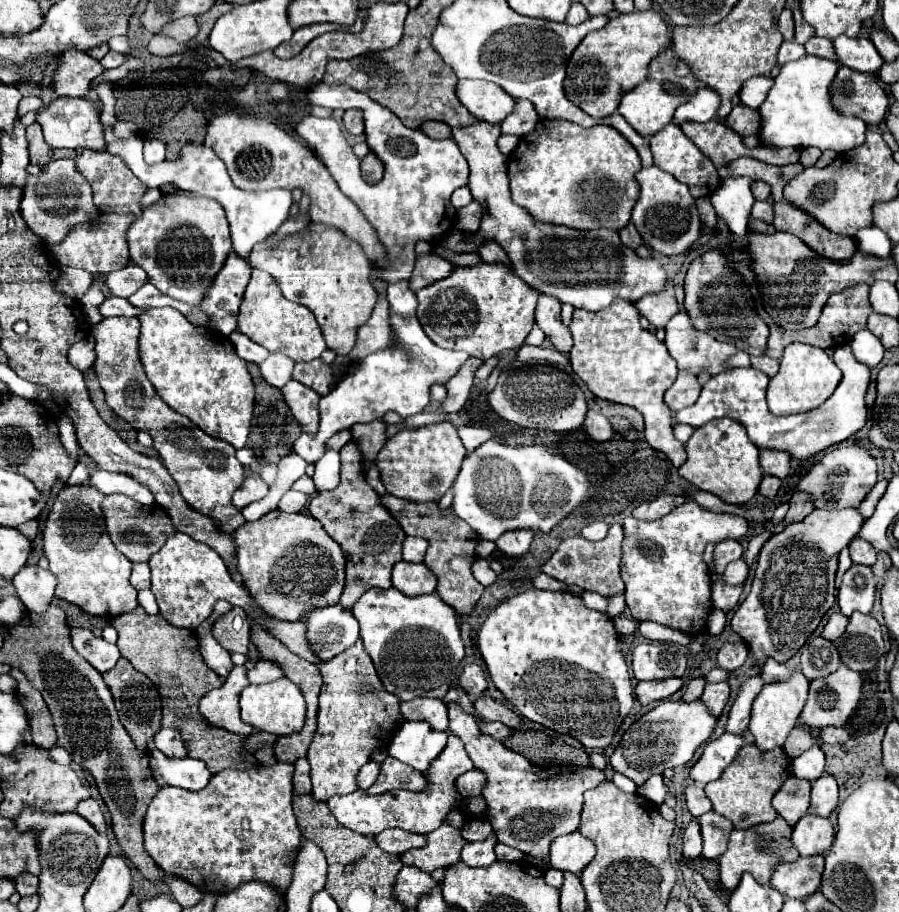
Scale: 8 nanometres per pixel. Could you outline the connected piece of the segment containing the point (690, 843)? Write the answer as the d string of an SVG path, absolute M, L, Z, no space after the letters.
M692 819L684 829L684 857L698 857L702 853L702 835L698 819Z

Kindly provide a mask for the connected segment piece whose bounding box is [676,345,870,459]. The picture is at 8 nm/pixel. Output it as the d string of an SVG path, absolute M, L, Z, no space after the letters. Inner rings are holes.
M840 345L834 349L834 363L840 367L844 377L840 385L836 387L834 395L816 409L810 409L798 415L786 415L786 417L772 415L766 405L768 375L748 367L748 369L728 369L716 377L710 377L698 401L692 407L678 411L676 421L688 423L692 427L702 427L714 419L730 417L738 421L740 425L744 425L750 441L758 449L776 449L776 451L786 451L796 459L808 459L828 449L830 445L842 443L848 437L852 437L856 431L860 431L866 425L866 419L868 419L864 395L870 385L870 367L860 363L852 355L850 345Z

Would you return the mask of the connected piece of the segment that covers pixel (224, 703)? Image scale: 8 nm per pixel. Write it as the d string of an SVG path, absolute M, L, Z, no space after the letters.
M238 665L230 671L220 689L214 689L206 697L202 697L200 711L208 719L208 723L222 729L230 729L232 733L240 733L246 737L252 735L254 727L240 719L240 705L238 705L240 691L248 685L250 683L246 681L246 667Z

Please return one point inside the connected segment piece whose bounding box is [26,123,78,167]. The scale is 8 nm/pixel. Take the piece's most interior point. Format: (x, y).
(41, 153)

